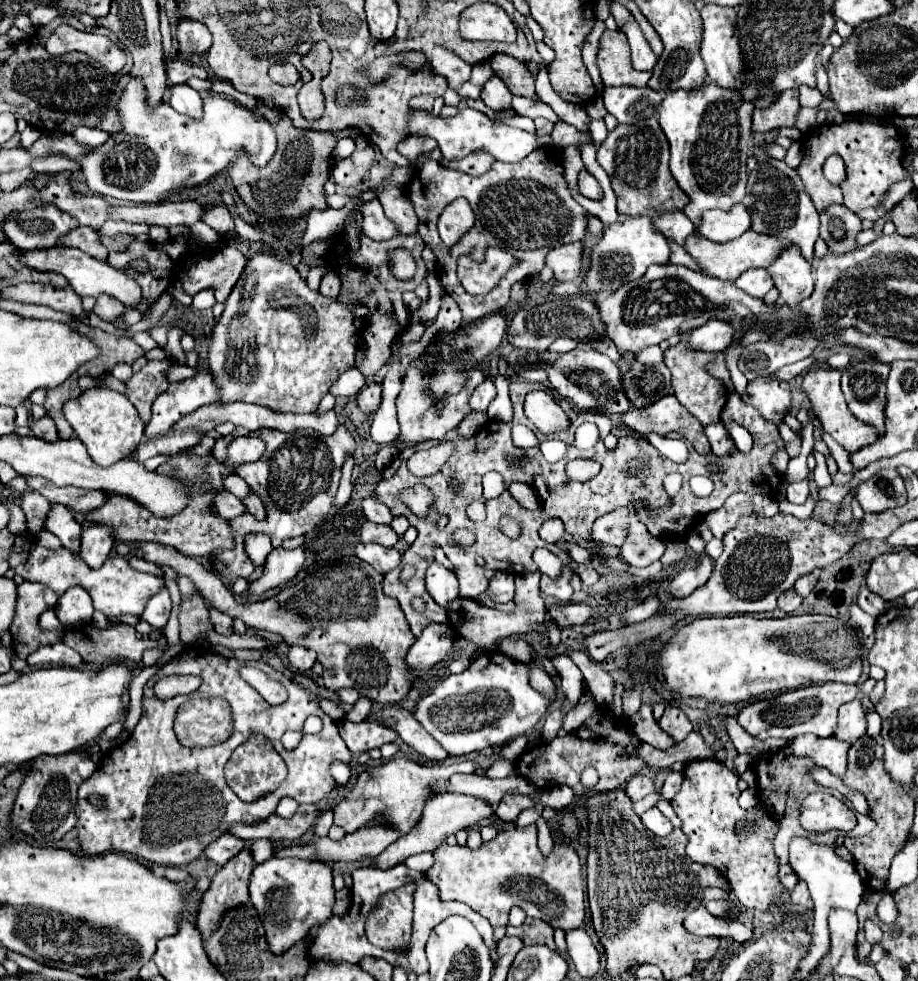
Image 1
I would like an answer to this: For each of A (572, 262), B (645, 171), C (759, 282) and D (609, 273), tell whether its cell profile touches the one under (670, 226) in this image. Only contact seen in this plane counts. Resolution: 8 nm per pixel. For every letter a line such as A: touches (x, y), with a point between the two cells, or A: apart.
A: apart
B: touches (667, 212)
C: apart
D: touches (658, 228)

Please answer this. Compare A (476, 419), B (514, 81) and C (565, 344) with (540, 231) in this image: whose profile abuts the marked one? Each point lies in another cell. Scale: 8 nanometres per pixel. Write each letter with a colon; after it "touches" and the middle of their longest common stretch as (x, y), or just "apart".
A: apart
B: apart
C: apart

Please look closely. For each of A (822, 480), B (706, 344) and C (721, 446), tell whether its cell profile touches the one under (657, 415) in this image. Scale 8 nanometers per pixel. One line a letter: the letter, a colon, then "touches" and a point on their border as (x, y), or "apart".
A: apart
B: apart
C: touches (707, 438)

